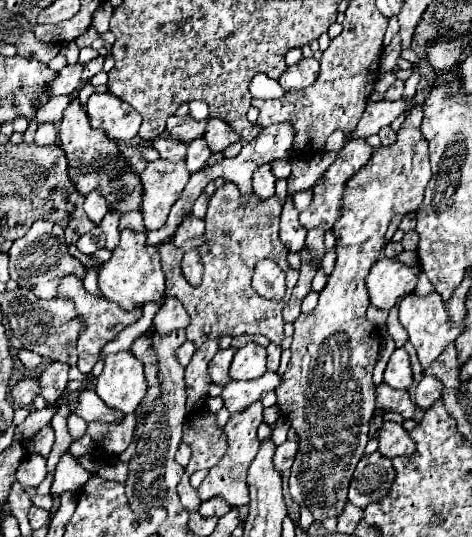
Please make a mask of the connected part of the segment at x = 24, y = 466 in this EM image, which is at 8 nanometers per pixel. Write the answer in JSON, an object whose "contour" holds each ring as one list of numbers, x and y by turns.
{"contour":[[27,454,25,460,21,462,21,466,17,468,17,482,27,488,27,486,39,486,47,476,45,470,45,458,39,454]]}

